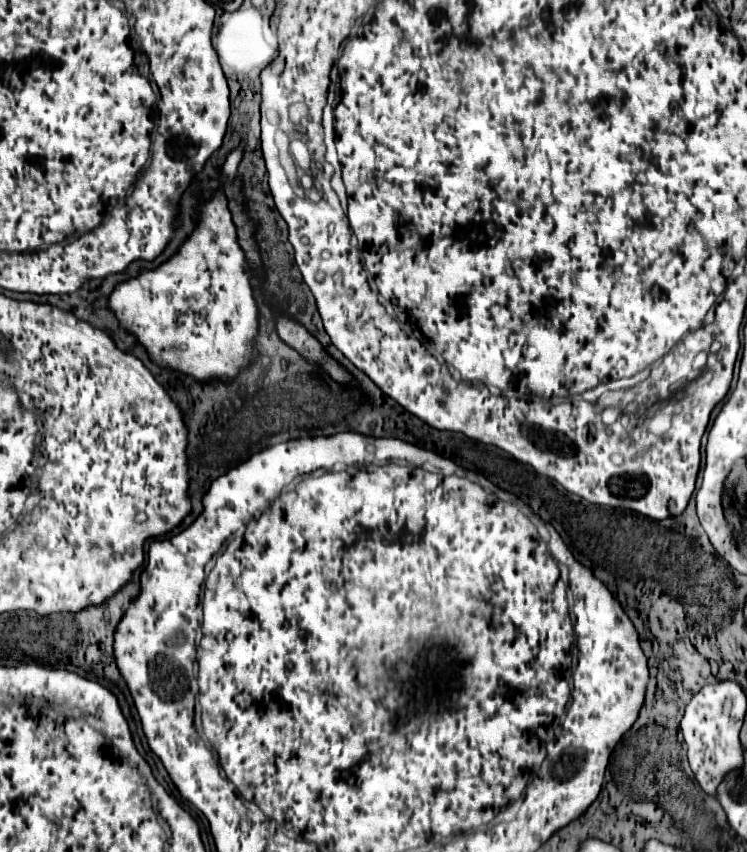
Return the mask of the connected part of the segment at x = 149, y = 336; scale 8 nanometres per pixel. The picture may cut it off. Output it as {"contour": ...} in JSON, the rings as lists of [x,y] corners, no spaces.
{"contour":[[[222,189],[200,209],[200,223],[192,237],[180,247],[180,251],[154,271],[142,271],[140,277],[120,283],[110,295],[110,309],[116,313],[120,323],[138,337],[148,349],[150,357],[158,365],[168,365],[182,373],[192,375],[198,381],[226,375],[232,379],[242,367],[254,357],[254,337],[258,311],[250,287],[250,269],[246,257],[236,239],[236,227],[226,207]]]}

